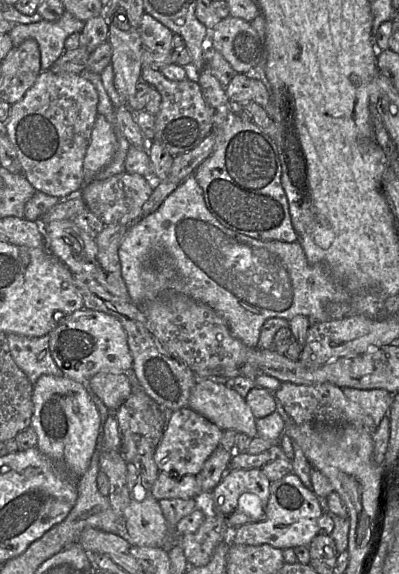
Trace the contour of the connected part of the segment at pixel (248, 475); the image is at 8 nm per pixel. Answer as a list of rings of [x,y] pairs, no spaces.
[[[261,469],[228,470],[220,483],[207,496],[204,506],[216,514],[230,529],[236,529],[248,523],[256,523],[247,513],[246,499],[243,495],[253,494],[259,498],[263,507],[266,506],[270,495],[270,481]]]

